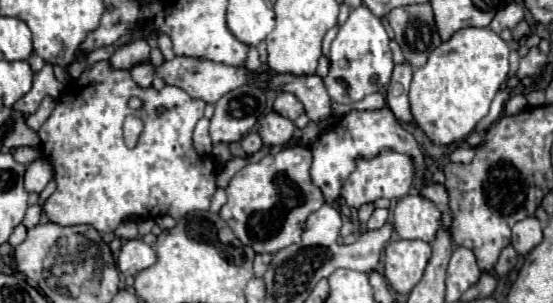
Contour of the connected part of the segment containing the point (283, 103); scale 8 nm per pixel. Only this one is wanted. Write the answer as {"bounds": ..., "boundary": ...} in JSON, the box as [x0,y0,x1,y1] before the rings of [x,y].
{"bounds":[274,93,304,121],"boundary":[[[278,93],[274,101],[274,111],[290,121],[296,121],[304,113],[304,105],[292,93]]]}

